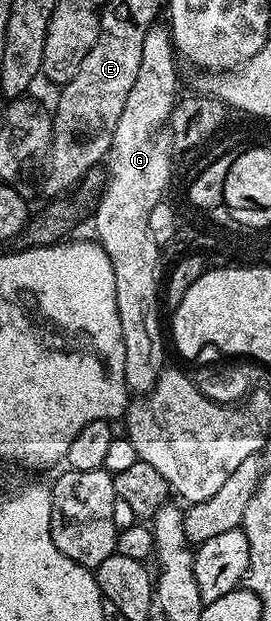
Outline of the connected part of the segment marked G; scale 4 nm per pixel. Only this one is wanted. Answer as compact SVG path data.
M156 22L151 25L145 36L145 42L143 42L143 56L141 58L141 66L137 74L137 80L133 83L131 90L129 91L129 96L125 101L125 108L123 108L123 113L119 117L119 122L117 122L117 128L112 138L112 144L110 144L109 153L105 162L107 169L106 184L103 191L101 192L98 200L95 204L95 232L97 234L96 239L101 248L107 253L108 257L111 258L111 266L115 270L115 298L117 299L117 309L119 310L119 323L123 326L123 350L125 351L125 378L124 384L129 387L130 393L133 394L147 394L155 386L155 382L161 376L161 373L165 371L167 367L167 361L165 361L165 344L167 348L167 340L161 337L161 312L163 313L163 272L161 276L161 256L163 256L161 251L161 246L157 244L151 236L150 230L150 218L151 212L159 203L164 201L166 197L167 188L170 189L172 172L175 169L175 163L173 163L172 149L170 147L165 148L164 144L159 142L159 134L161 130L168 125L169 118L172 114L172 110L179 100L179 93L177 94L177 66L175 64L175 58L177 59L176 45L173 42L172 31L168 25L161 22Z

